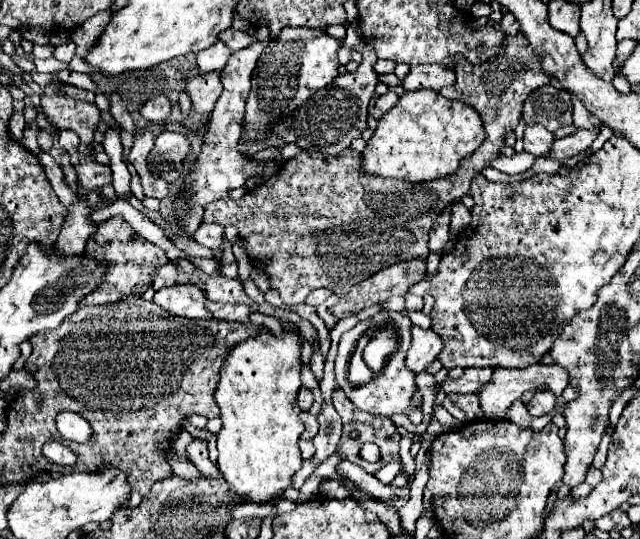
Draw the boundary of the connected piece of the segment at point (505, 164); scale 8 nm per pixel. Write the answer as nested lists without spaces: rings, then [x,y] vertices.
[[[526,150],[520,154],[514,154],[512,158],[500,156],[500,158],[496,158],[496,162],[492,162],[492,166],[496,170],[506,172],[506,174],[522,174],[522,172],[530,170],[532,164],[534,164],[534,154],[528,154]]]

